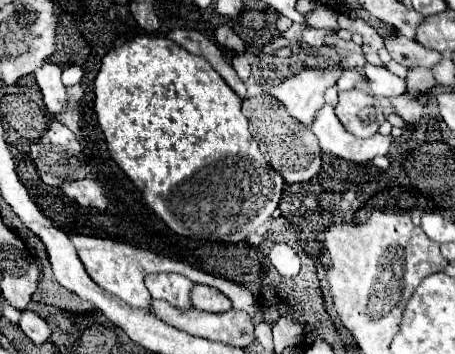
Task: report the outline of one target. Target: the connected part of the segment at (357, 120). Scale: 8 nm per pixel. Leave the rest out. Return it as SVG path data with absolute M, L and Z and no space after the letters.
M348 89L340 93L336 117L340 119L344 129L356 137L372 137L384 123L380 103L360 89Z

